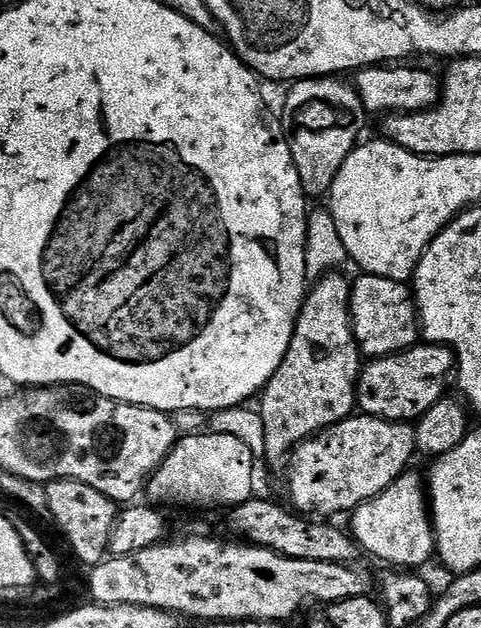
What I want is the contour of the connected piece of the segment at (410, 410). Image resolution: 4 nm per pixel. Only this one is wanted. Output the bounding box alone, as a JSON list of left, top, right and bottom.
[356,342,456,422]

